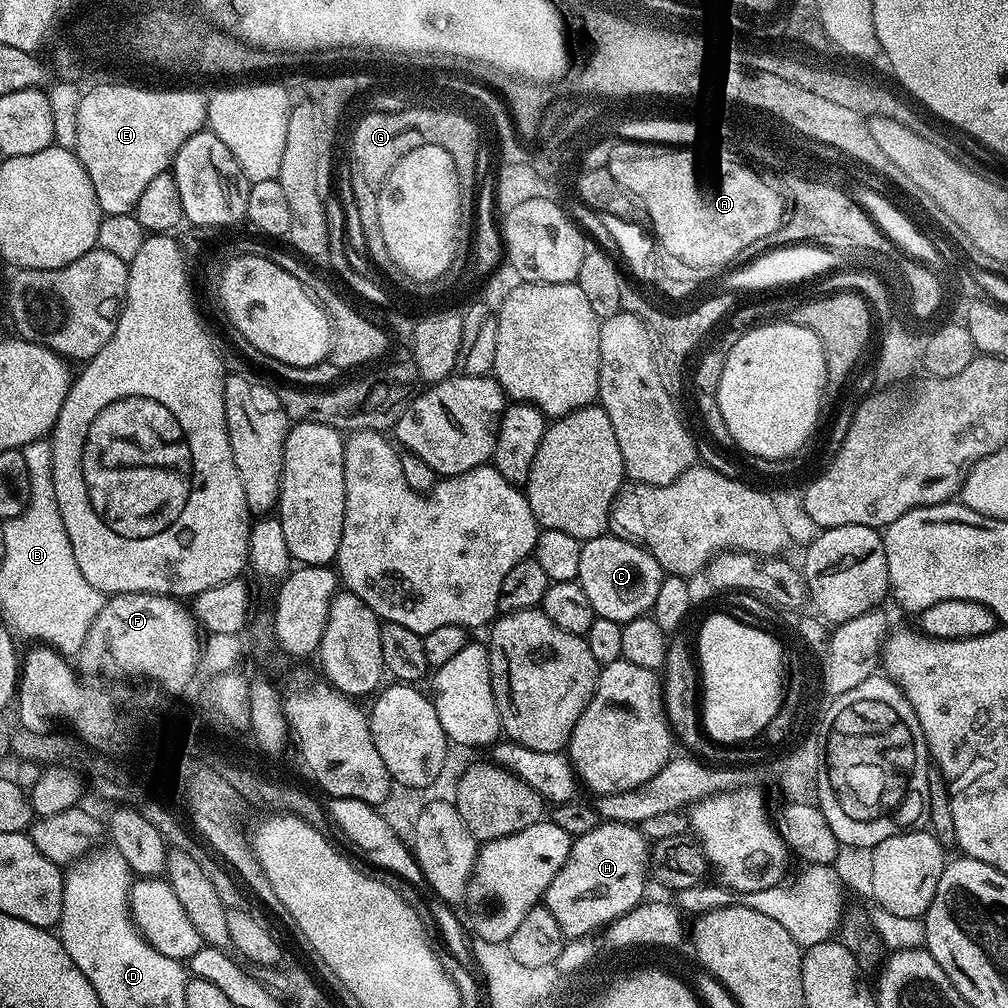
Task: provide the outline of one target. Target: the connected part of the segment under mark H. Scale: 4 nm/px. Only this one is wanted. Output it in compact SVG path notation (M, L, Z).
M597 823L594 830L573 839L572 849L562 870L554 874L554 882L550 882L550 886L544 891L542 904L557 918L558 926L565 937L575 938L595 933L595 928L603 929L645 899L648 864L650 868L650 844L639 827L630 824Z

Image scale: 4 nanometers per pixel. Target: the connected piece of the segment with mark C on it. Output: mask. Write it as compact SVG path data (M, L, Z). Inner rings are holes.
M605 534L581 543L578 583L586 590L586 598L590 598L590 606L597 616L610 618L623 626L629 620L651 613L654 598L658 598L658 586L662 586L666 573L647 548L623 535L612 535Z

